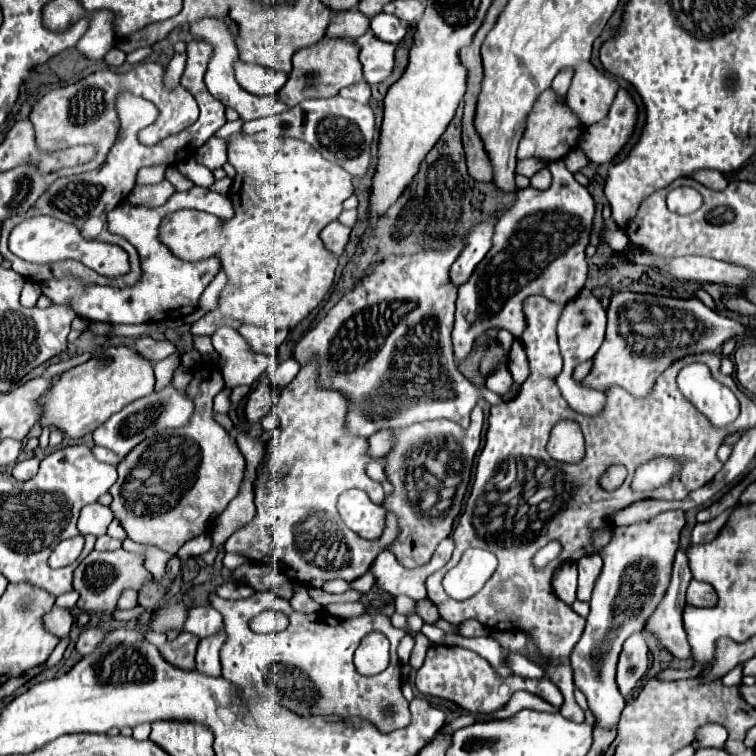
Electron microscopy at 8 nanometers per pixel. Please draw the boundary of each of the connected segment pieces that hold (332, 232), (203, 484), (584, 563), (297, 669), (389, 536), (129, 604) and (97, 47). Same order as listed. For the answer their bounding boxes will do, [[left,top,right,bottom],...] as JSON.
[[321,221,351,257],[109,363,245,555],[577,555,601,601],[209,591,411,733],[225,361,398,587],[117,590,138,610],[77,11,115,59]]

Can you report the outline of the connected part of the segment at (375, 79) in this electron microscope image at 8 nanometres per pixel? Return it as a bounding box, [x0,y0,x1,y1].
[355,31,395,85]

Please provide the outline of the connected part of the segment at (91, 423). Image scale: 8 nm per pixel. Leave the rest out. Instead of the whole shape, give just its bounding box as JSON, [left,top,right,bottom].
[37,345,155,439]

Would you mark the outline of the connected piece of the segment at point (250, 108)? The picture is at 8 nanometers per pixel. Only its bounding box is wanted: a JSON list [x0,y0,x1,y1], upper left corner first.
[191,17,287,121]

